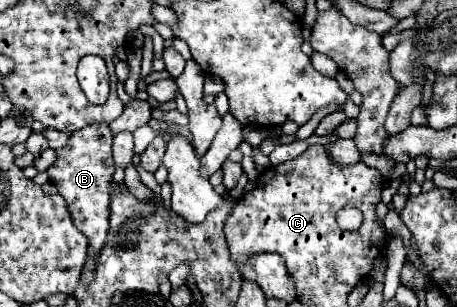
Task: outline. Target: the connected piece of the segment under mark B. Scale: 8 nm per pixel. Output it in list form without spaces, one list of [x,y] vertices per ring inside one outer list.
[[[91,123],[81,127],[69,137],[67,145],[57,151],[57,161],[47,169],[51,183],[67,203],[75,227],[79,227],[79,231],[87,237],[87,261],[81,271],[81,279],[91,279],[91,263],[95,263],[95,255],[99,255],[99,247],[103,247],[107,237],[111,183],[115,173],[111,141],[113,133],[109,123]]]

